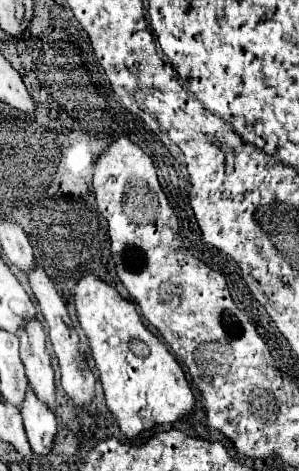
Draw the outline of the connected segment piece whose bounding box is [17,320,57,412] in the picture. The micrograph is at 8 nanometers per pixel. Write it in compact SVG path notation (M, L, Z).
M39 320L29 322L21 334L17 334L21 340L21 360L27 370L29 386L33 388L35 396L41 398L43 404L47 404L53 412L55 406L55 376L51 366L51 356L45 346L45 332Z

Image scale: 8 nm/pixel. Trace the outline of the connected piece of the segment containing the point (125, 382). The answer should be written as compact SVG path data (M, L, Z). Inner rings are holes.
M85 276L75 290L75 308L99 370L107 408L115 416L121 432L133 440L153 426L177 420L185 422L195 408L193 388L177 358L145 328L135 304L125 300L113 286L101 282L97 276ZM133 340L141 340L147 346L147 356L137 356L131 350Z

